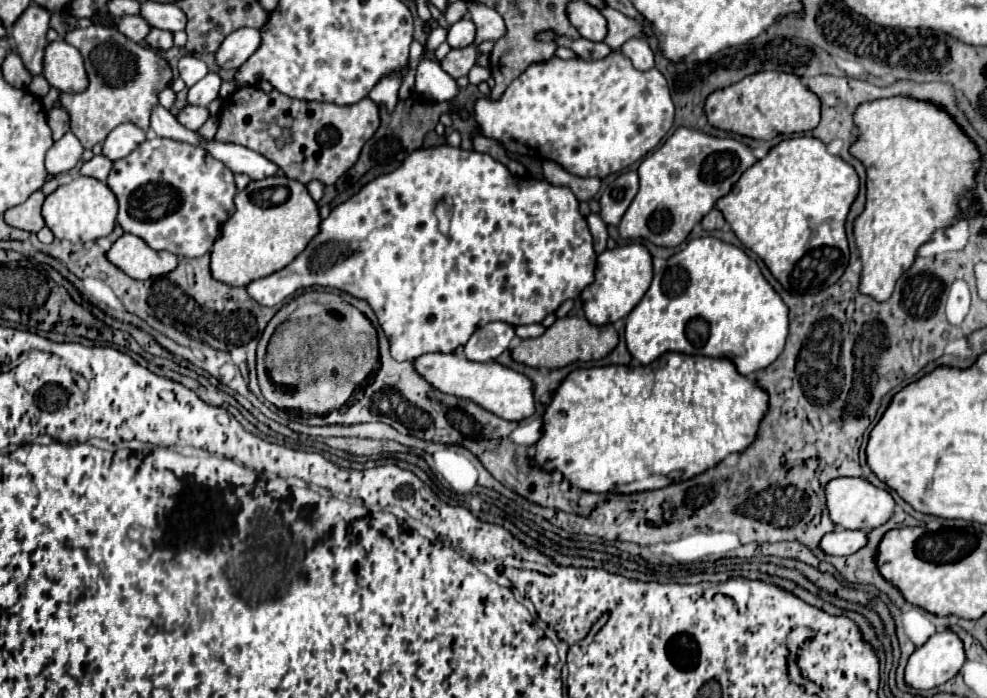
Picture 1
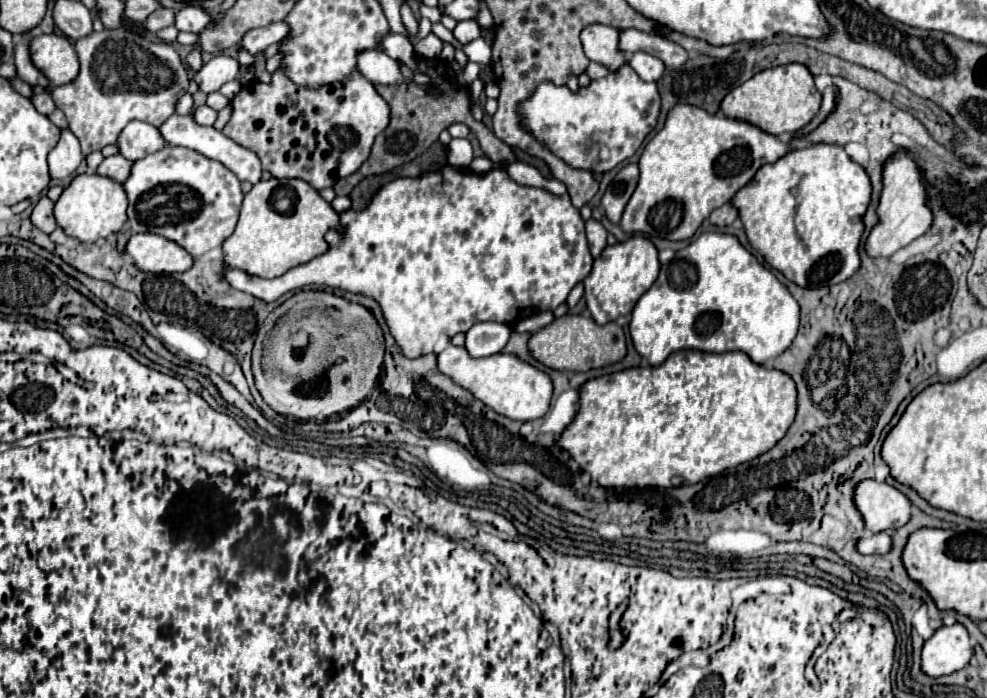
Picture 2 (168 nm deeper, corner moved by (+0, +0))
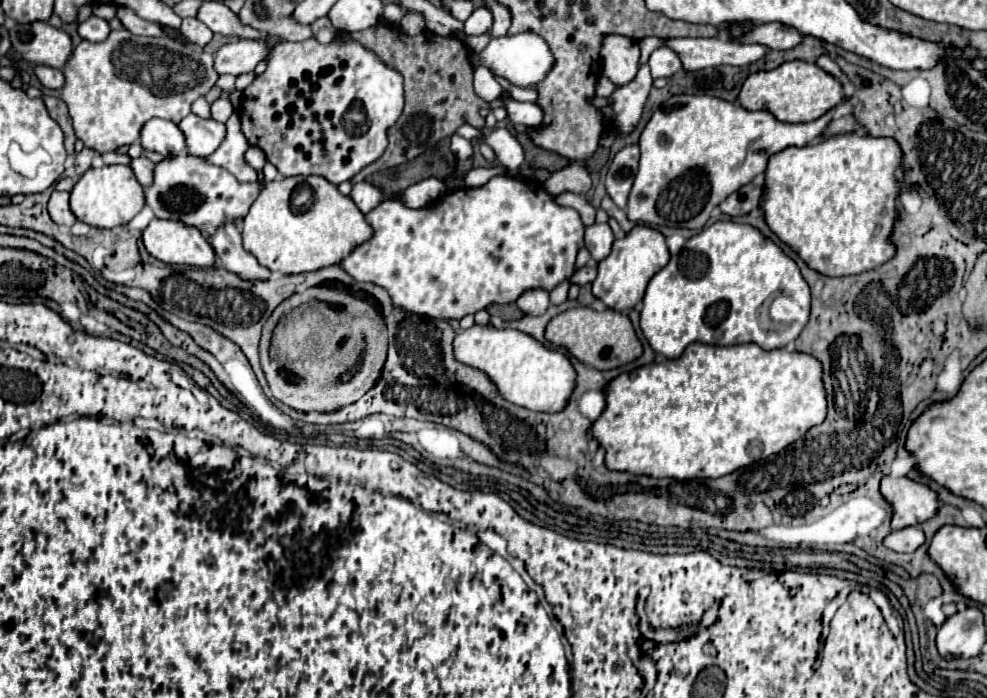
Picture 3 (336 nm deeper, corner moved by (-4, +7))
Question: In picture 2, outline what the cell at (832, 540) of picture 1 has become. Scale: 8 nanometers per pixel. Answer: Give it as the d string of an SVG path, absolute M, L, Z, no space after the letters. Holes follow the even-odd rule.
M872 533L856 541L856 549L862 555L868 553L886 553L890 549L890 533Z

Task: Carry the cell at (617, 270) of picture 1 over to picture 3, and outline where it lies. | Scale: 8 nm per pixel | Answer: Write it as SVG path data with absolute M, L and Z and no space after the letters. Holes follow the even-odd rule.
M634 226L622 240L614 242L610 256L606 256L598 264L598 276L592 282L592 292L612 310L618 312L630 310L640 302L640 296L644 296L650 278L658 270L662 270L668 264L668 260L670 260L670 252L664 236L654 228Z

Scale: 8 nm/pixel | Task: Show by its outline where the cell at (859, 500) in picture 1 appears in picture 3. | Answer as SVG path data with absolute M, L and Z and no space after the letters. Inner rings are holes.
M882 478L882 496L894 506L892 528L902 530L908 526L920 526L934 518L940 508L938 494L920 482L910 478Z

